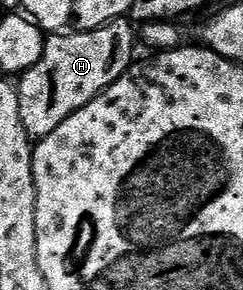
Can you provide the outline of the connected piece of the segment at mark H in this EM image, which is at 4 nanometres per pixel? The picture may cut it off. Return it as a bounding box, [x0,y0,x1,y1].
[16,19,135,139]

